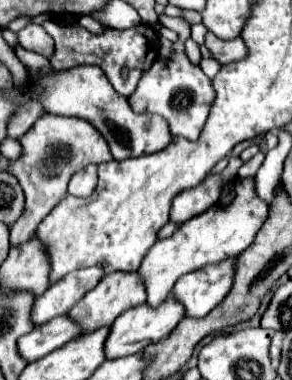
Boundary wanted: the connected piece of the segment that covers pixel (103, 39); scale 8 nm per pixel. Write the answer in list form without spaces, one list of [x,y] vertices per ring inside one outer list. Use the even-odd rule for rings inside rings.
[[[45,21],[43,29],[53,37],[55,51],[49,57],[49,63],[55,71],[59,69],[71,69],[77,65],[97,65],[103,69],[107,79],[111,81],[113,89],[121,95],[131,95],[135,91],[135,85],[143,71],[151,67],[151,63],[157,59],[159,49],[159,35],[149,25],[131,27],[127,31],[107,29],[103,35],[93,35],[87,29],[83,29],[79,23],[57,23],[57,21]],[[127,67],[127,77],[121,75],[121,69]]]

